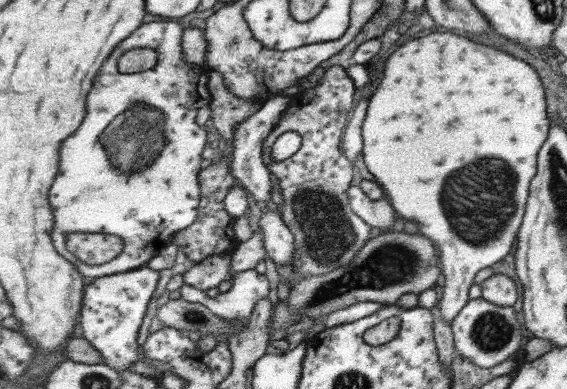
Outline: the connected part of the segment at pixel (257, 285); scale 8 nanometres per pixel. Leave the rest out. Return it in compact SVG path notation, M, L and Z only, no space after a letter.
M255 269L233 276L232 287L216 298L209 298L205 291L197 290L191 284L183 284L179 289L181 298L191 303L205 304L223 320L245 325L250 322L258 304L269 296L269 280Z

